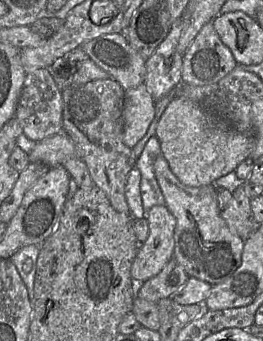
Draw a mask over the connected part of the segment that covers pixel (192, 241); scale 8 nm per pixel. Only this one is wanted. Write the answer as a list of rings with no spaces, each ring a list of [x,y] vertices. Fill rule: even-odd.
[[[162,154],[158,155],[154,161],[154,172],[163,193],[165,205],[176,218],[173,259],[184,268],[190,278],[196,278],[211,285],[222,283],[239,267],[246,240],[234,234],[222,218],[218,205],[217,188],[214,185],[192,187],[183,184],[171,171]]]

